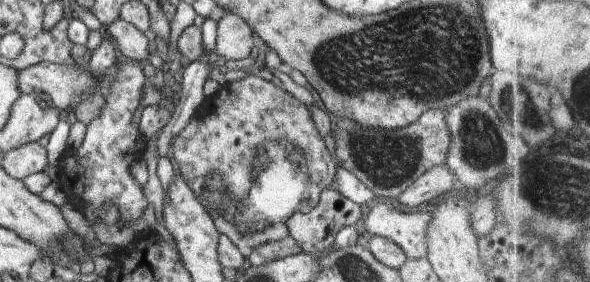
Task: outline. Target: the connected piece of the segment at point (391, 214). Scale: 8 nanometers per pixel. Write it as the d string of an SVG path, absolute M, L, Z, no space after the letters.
M373 202L370 204L364 221L365 231L372 236L385 237L395 243L407 259L426 258L427 254L427 224L433 218L433 211L428 209L417 212L400 212L396 204Z

